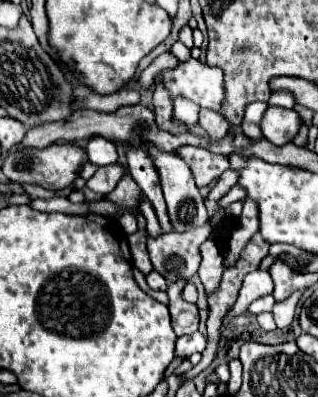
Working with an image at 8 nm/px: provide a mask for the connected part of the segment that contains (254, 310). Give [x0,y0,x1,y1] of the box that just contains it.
[248,295,274,315]

